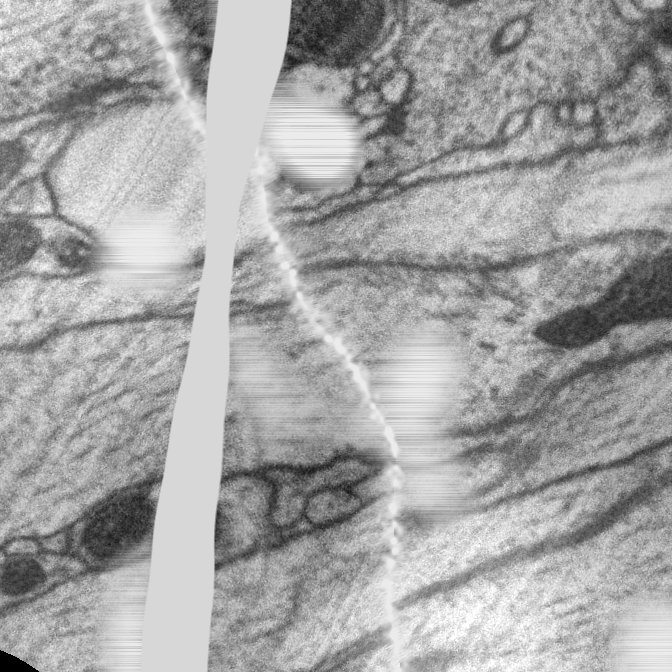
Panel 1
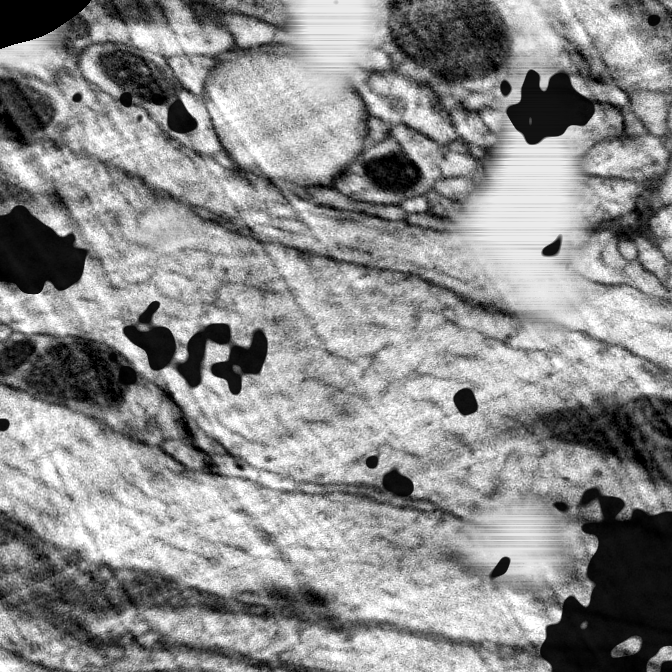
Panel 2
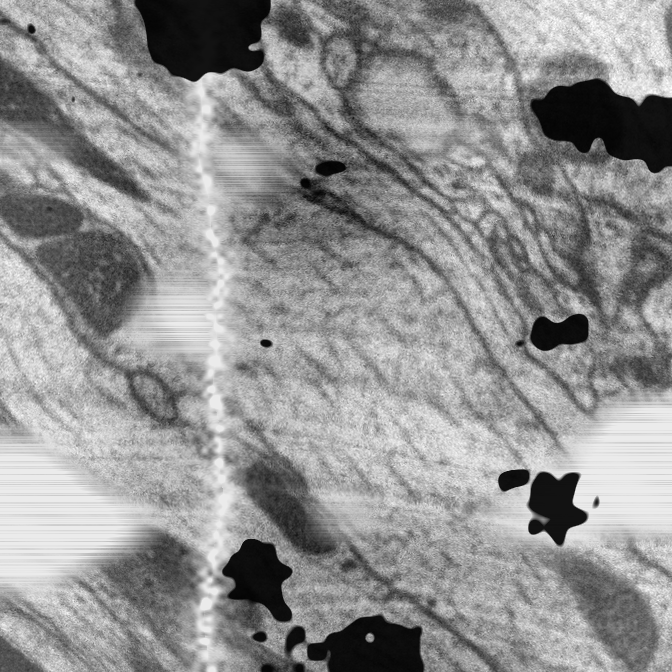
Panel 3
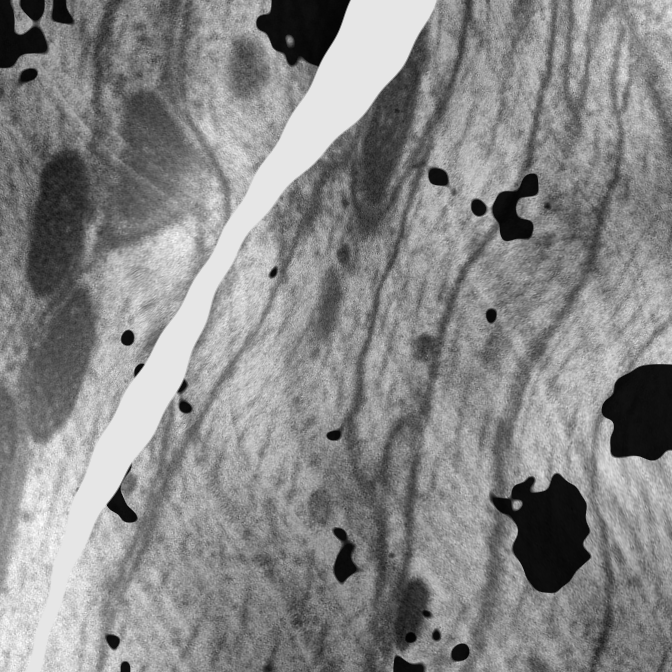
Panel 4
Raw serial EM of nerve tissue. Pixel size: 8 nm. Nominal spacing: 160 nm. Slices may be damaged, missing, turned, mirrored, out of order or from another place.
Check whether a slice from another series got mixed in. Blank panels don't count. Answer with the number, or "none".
none

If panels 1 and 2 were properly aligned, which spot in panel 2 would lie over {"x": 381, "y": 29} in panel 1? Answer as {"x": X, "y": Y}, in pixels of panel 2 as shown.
{"x": 491, "y": 73}

